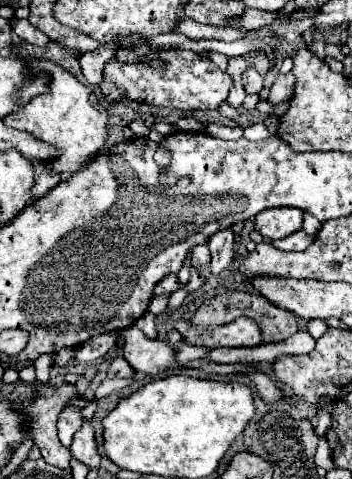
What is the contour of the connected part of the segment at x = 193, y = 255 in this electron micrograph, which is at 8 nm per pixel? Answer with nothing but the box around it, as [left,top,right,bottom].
[190,244,210,268]

